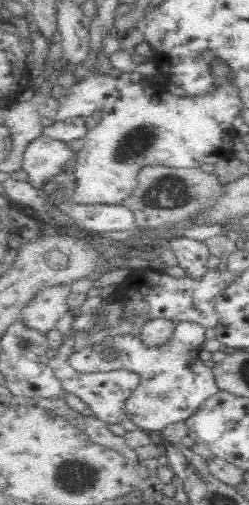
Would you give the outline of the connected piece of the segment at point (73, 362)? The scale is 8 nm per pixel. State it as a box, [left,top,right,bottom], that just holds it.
[68,320,221,431]

